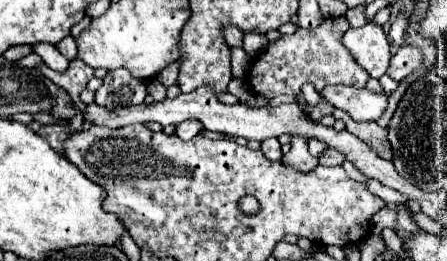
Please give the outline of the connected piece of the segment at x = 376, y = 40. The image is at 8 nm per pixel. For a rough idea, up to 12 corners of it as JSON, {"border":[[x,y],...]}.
{"border":[[382,27],[348,29],[344,47],[370,77],[380,79],[392,57]]}

